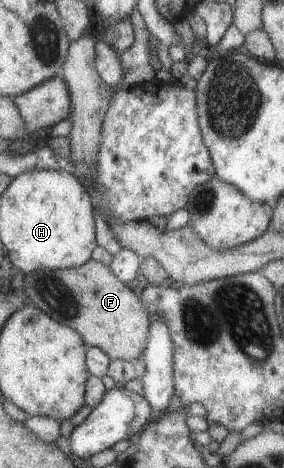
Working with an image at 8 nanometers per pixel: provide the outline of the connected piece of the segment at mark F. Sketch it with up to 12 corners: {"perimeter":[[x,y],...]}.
{"perimeter":[[90,259],[30,271],[24,297],[109,360],[144,352],[139,297]]}

